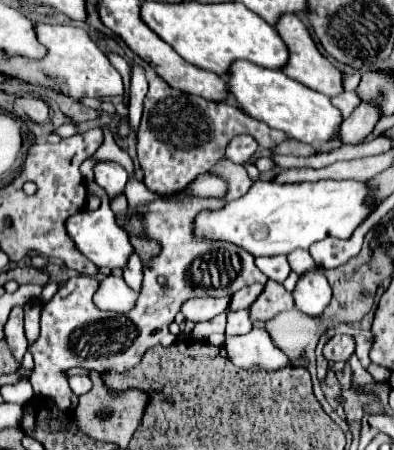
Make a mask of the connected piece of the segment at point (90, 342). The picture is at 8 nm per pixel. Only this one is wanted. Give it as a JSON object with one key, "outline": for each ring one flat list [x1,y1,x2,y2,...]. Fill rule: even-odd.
{"outline":[[181,189,173,195,159,195,157,199,137,207,137,211,133,215,129,213,129,209,125,213,115,215,117,225,126,226,129,236,157,239,157,241,161,241,161,247,163,247,161,255,151,261,151,267,145,267,147,279,143,281,143,289,141,289,137,305,129,313,99,311,93,303,93,293,97,291,99,281,93,277,87,277,87,275,77,275,77,277,67,279,67,283,49,301,45,301,41,305,41,333,39,333,39,339,29,345,29,351,35,359,35,369,33,369,33,376,30,376,29,380,34,393,49,399,59,409,59,413,63,413,63,415,71,413,79,399,69,387,67,371,71,367,99,369,103,373,129,371,135,365,139,365,139,361,143,359,143,353,149,347,155,347,155,345,168,347,177,341,178,337,169,331,169,325,173,323,175,315,179,313,179,305,183,301,193,299,193,297,231,297,235,291,239,291,247,285,253,285,253,283,265,285,267,283,267,277,255,267,251,253,239,249,237,245,227,245,223,241,195,241,195,237,191,237,195,213,203,211,203,205,207,205,207,199,187,195,185,189],[157,275,165,277,163,285,157,283]]}

